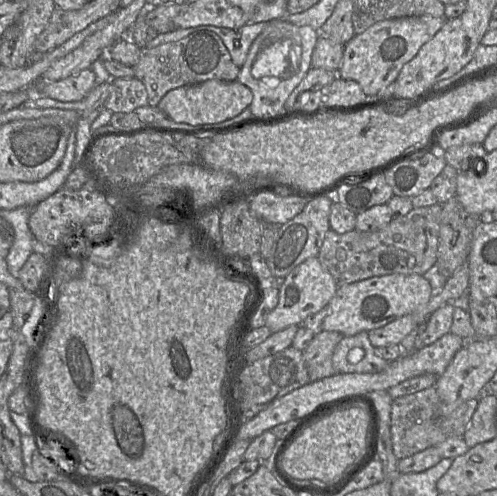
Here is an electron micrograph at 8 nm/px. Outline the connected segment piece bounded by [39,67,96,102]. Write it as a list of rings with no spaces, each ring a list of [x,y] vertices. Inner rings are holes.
[[[90,68],[78,74],[40,86],[40,95],[62,102],[81,101],[95,86],[95,73]]]

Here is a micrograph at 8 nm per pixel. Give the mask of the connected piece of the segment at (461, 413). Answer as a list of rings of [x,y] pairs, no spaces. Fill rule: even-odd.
[[[435,386],[393,399],[391,408],[392,448],[397,459],[404,459],[449,437],[463,437],[478,407],[481,396],[467,401],[445,404]]]

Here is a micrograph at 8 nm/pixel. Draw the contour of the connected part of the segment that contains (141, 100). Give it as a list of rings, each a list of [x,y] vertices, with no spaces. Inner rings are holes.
[[[112,78],[109,97],[104,108],[113,113],[127,113],[148,105],[147,90],[143,82],[132,78]]]

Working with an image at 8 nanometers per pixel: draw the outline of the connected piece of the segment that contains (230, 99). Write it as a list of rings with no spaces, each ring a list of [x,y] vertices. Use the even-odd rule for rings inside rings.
[[[211,79],[170,90],[163,96],[157,107],[176,123],[198,126],[220,123],[233,118],[248,108],[252,101],[252,91],[238,80]]]

